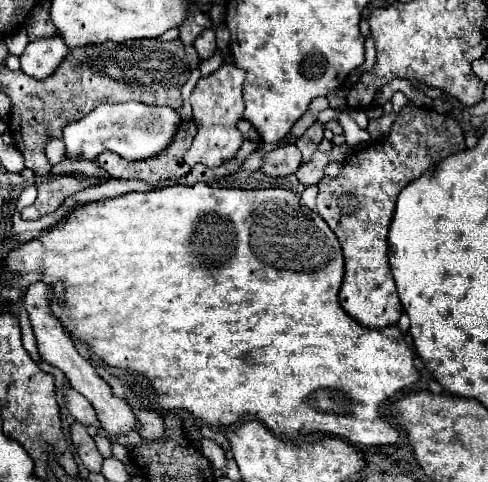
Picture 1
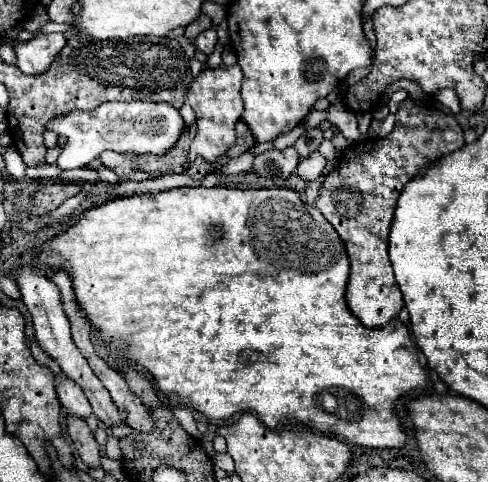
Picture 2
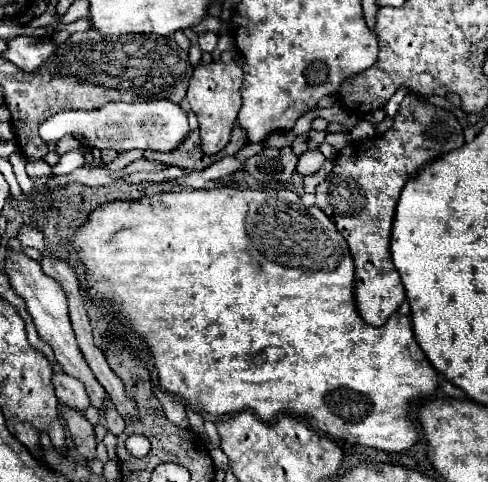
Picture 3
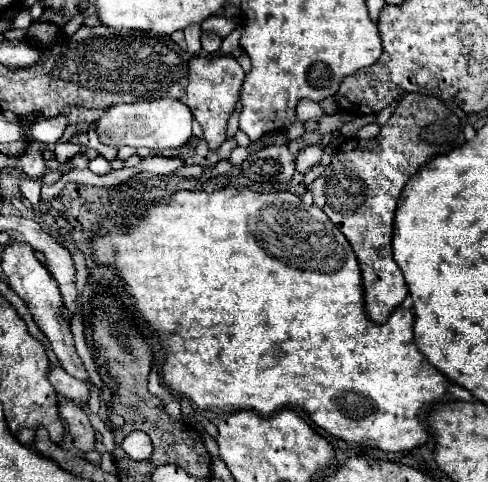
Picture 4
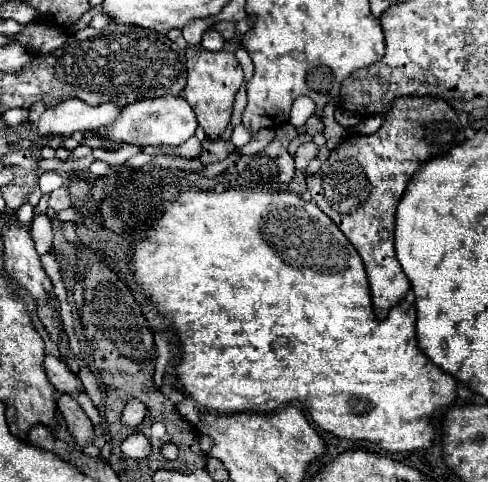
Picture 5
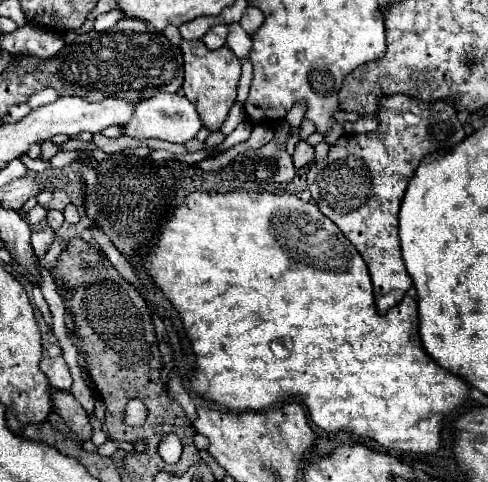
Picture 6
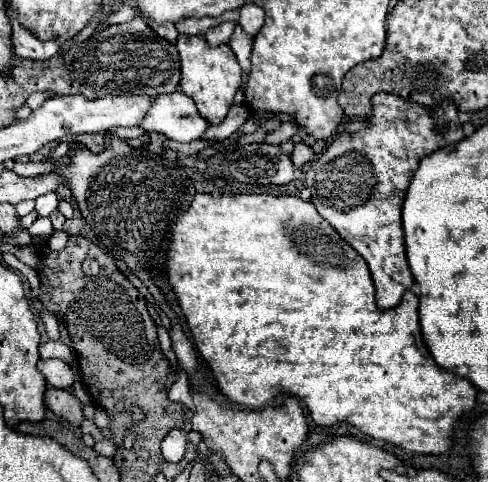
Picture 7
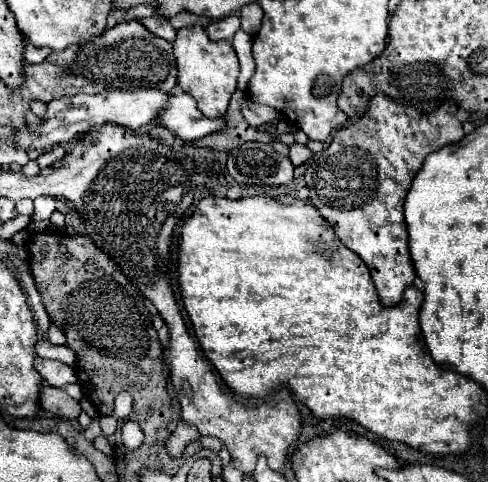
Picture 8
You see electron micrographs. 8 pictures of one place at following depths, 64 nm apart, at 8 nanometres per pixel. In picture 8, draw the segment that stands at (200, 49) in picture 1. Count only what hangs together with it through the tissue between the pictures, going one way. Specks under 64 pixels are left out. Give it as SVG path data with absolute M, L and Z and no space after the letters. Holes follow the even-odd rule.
M228 16L222 20L214 20L210 26L206 26L206 34L210 40L232 40L236 30L240 28L240 18L238 16Z

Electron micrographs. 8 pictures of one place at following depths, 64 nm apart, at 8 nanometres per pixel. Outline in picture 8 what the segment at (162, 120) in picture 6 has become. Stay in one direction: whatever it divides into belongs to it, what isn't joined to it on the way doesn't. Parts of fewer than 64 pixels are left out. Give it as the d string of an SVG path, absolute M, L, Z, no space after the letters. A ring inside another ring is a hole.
M174 94L162 108L160 116L154 118L160 126L170 130L184 142L194 142L206 134L212 134L224 126L224 118L210 120L196 108L196 102L188 94Z

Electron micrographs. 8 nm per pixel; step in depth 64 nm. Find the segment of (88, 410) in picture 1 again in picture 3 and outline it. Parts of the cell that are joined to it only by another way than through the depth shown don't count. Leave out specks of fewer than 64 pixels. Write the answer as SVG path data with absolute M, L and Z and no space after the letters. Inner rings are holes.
M60 372L54 374L54 388L56 388L56 396L60 400L60 404L74 408L78 412L86 412L86 408L90 406L90 398L86 394L86 388L82 382L78 382L76 378Z

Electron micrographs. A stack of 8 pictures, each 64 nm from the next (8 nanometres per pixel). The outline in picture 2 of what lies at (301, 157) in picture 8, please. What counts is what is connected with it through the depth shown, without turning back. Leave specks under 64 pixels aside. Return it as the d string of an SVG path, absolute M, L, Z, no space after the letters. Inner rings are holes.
M312 152L308 158L304 158L304 160L298 164L296 174L298 174L302 180L310 182L310 180L316 180L316 178L322 174L324 166L326 166L326 158L324 158L320 152Z

